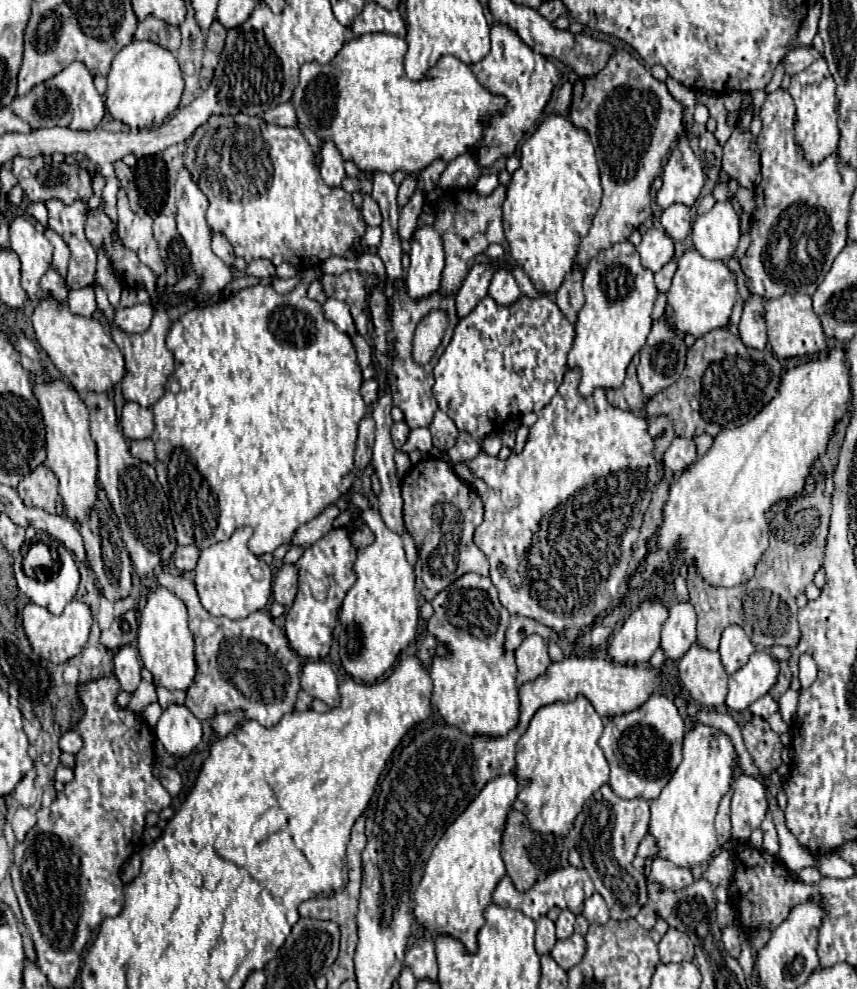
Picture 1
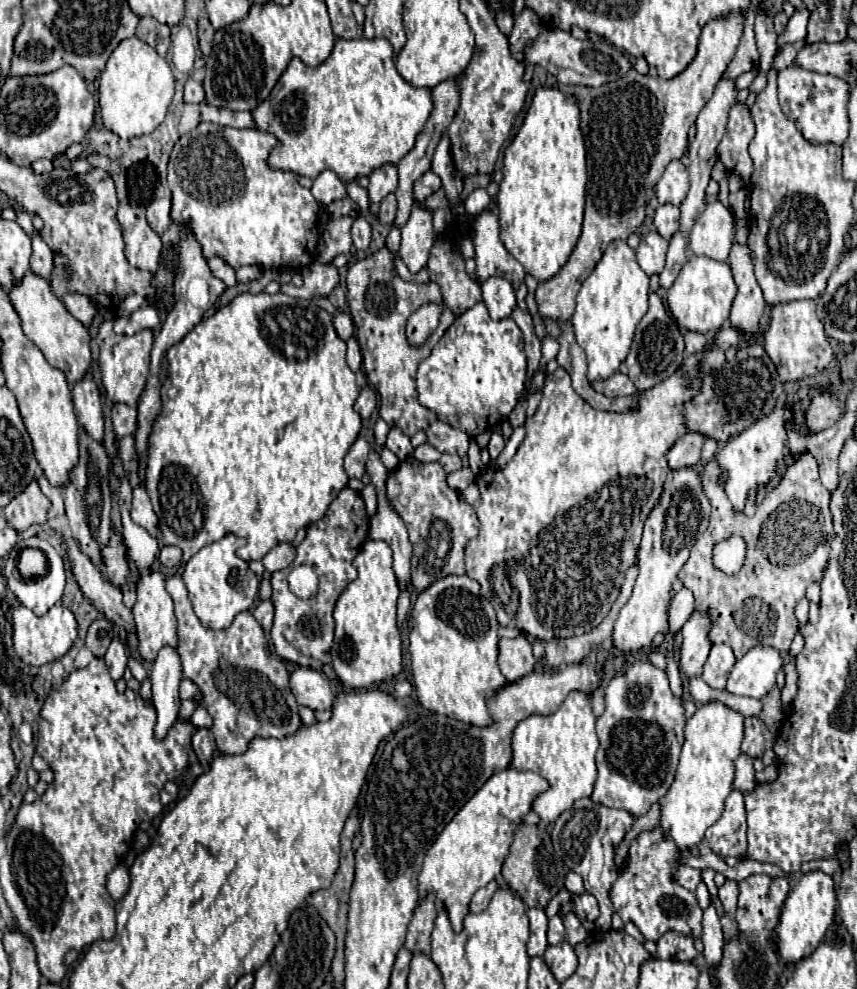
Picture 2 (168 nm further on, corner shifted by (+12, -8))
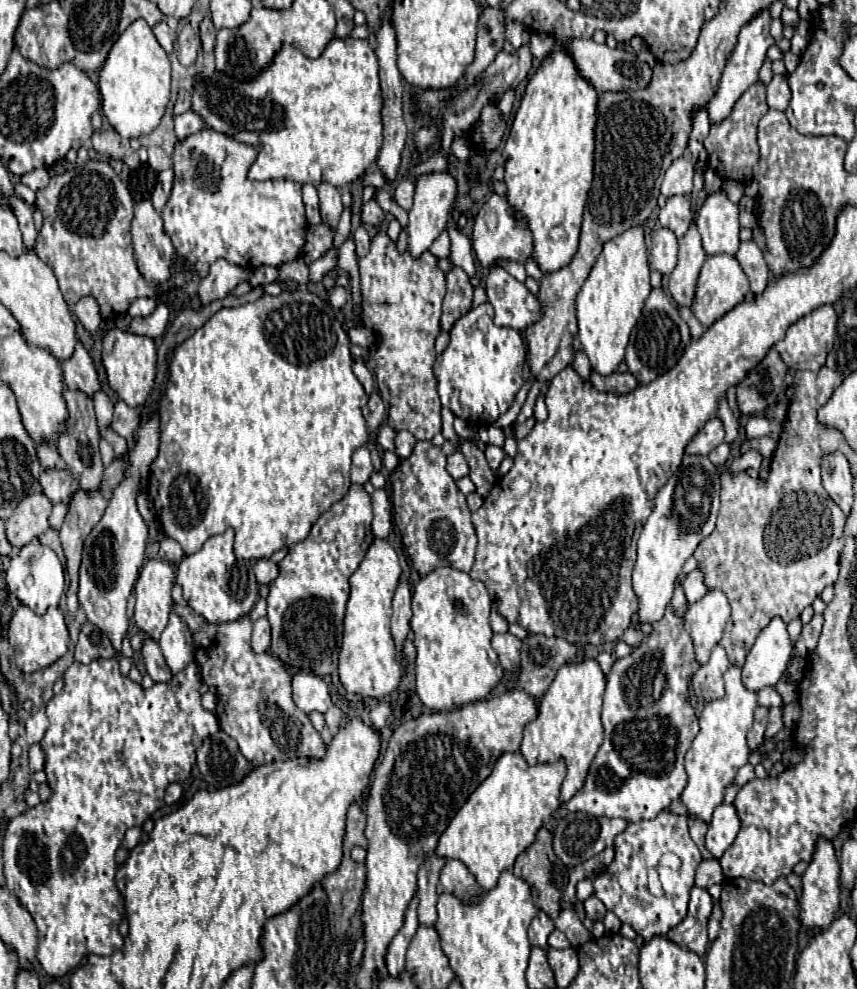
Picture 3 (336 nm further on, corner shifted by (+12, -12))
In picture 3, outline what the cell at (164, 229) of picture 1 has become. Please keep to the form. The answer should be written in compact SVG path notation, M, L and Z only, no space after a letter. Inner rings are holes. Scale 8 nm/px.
M166 169L158 175L158 183L156 183L156 189L152 193L152 205L158 213L164 211L168 199L170 199L170 191L172 191L172 181L174 181L174 173L172 169Z

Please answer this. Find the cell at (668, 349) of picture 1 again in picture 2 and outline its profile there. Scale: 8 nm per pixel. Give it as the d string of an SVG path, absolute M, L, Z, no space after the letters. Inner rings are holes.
M650 293L650 309L642 317L640 325L636 327L636 335L630 347L630 353L626 357L628 365L628 377L636 385L638 391L646 391L658 383L662 383L668 375L672 375L684 359L684 335L678 329L674 317L668 313L668 307L664 305L664 299L656 293ZM664 353L664 359L662 359Z

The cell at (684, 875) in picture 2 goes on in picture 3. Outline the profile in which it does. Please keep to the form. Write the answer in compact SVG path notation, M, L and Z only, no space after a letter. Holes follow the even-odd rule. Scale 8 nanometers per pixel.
M710 859L710 861L702 861L698 865L694 885L706 889L714 883L722 883L722 879L724 879L724 875L722 875L722 869L720 869L720 863L716 859Z

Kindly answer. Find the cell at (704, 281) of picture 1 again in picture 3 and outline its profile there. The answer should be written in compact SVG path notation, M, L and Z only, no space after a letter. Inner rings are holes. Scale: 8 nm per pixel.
M710 255L710 257L706 257L702 271L700 271L700 277L698 277L696 295L692 301L692 313L704 327L708 327L716 319L726 315L728 311L732 311L738 303L742 303L746 299L746 293L748 293L748 279L744 277L744 271L740 269L736 257Z

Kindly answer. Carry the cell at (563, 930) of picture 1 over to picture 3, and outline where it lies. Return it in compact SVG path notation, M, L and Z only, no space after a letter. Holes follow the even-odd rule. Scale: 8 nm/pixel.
M554 929L554 931L550 933L550 937L548 937L548 945L554 947L554 949L568 949L568 947L570 947L568 939L566 939L564 933L558 931L558 929Z

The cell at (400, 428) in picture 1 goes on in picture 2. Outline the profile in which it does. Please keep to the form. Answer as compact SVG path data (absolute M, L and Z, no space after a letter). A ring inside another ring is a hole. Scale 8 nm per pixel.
M396 427L390 429L386 447L388 447L394 455L398 455L400 461L404 461L404 459L413 456L414 447L412 447L412 443L410 443L410 437L404 435L404 433L402 433L400 429L396 429Z

